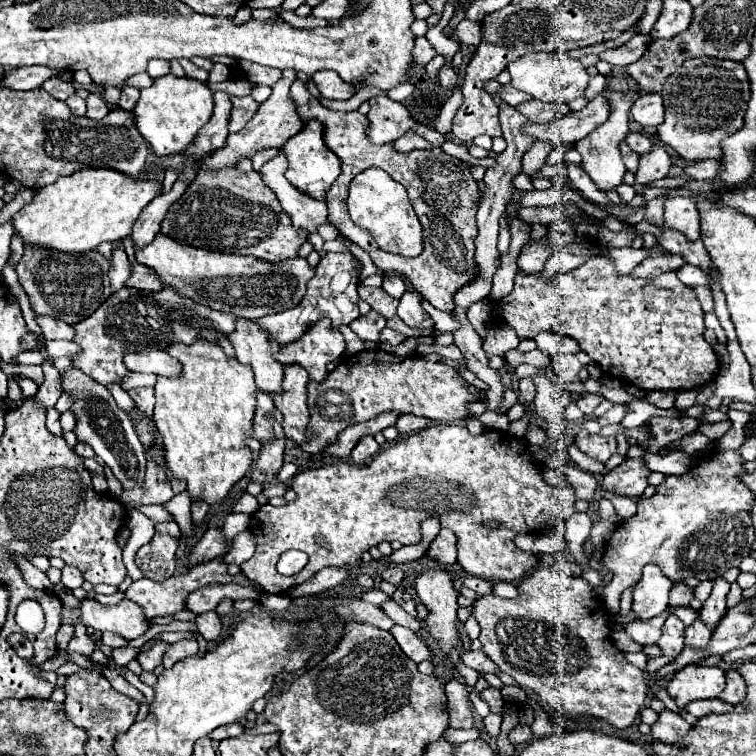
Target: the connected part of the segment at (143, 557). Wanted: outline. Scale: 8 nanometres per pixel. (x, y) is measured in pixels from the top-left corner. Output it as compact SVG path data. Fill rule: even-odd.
M156 533L150 543L138 549L136 565L144 577L154 581L164 581L174 575L174 555L178 549L178 539L166 533Z

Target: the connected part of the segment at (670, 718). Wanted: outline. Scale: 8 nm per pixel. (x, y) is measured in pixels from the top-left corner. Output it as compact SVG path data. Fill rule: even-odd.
M664 709L660 713L660 719L652 725L652 739L658 743L678 743L686 737L690 731L690 725L676 713Z

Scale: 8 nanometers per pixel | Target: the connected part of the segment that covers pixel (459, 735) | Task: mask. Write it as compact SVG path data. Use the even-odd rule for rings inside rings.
M446 729L446 741L452 745L460 745L466 741L478 739L478 729L468 729L468 731L458 731L458 729Z

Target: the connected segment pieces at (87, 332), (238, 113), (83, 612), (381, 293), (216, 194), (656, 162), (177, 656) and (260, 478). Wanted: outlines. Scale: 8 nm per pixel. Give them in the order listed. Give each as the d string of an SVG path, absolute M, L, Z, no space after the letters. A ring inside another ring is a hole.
M122 287L118 293L110 295L110 299L106 299L106 303L98 307L98 311L94 311L84 321L72 325L72 341L80 345L82 353L70 355L70 361L76 369L80 369L82 373L86 373L102 385L120 385L122 377L128 373L122 363L122 351L140 351L146 347L162 349L164 345L170 345L172 339L190 345L196 341L196 335L202 335L204 339L218 343L218 333L228 335L228 331L234 329L234 319L238 317L230 313L208 311L190 299L182 299L176 291L146 293Z
M232 97L232 111L230 111L230 133L238 133L246 127L246 123L256 115L258 103L252 97Z
M82 599L78 609L62 609L62 623L76 625L82 623L86 627L92 627L100 633L112 631L124 639L136 639L148 631L148 619L142 617L142 611L138 611L136 603L120 601L114 607L100 605L94 599Z
M360 285L360 287L358 287L358 295L360 295L360 299L364 299L376 313L384 315L386 321L388 321L388 327L394 329L394 331L406 333L408 337L436 337L436 335L440 335L440 331L434 329L434 327L422 331L422 329L414 329L414 327L404 325L402 319L396 315L398 301L392 299L384 289L372 289L372 287Z
M224 167L218 171L202 169L198 173L198 177L194 179L194 183L186 189L186 193L170 207L160 231L170 235L172 239L178 239L178 243L186 243L186 245L202 247L202 249L210 249L210 251L254 255L254 257L270 261L270 263L298 257L302 243L308 239L306 231L296 229L292 225L290 215L286 215L278 197L262 183L262 177L258 175L258 171L244 173L238 167Z
M654 145L648 153L640 157L640 169L636 173L636 181L640 185L648 185L652 181L664 179L672 167L672 157L666 147Z
M182 639L178 643L172 643L170 649L164 653L164 667L170 669L176 661L194 655L196 651L198 651L198 643L192 641L192 639Z
M278 437L272 441L260 441L260 455L254 467L250 469L250 479L256 483L274 483L276 471L282 467L286 437Z

